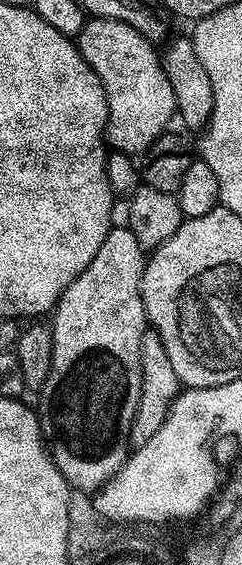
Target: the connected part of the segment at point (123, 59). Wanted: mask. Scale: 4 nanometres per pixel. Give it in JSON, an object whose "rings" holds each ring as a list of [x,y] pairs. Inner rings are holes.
{"rings":[[[92,18],[80,32],[78,47],[85,62],[96,71],[108,99],[107,143],[133,158],[139,157],[139,152],[147,153],[177,115],[174,90],[170,90],[161,57],[152,49],[153,41],[121,20]]]}

